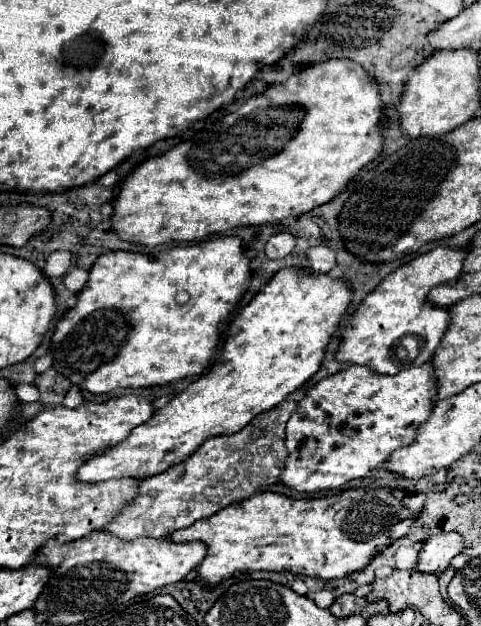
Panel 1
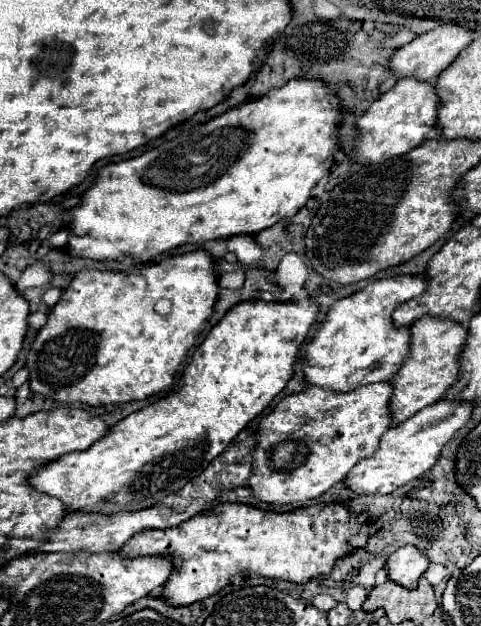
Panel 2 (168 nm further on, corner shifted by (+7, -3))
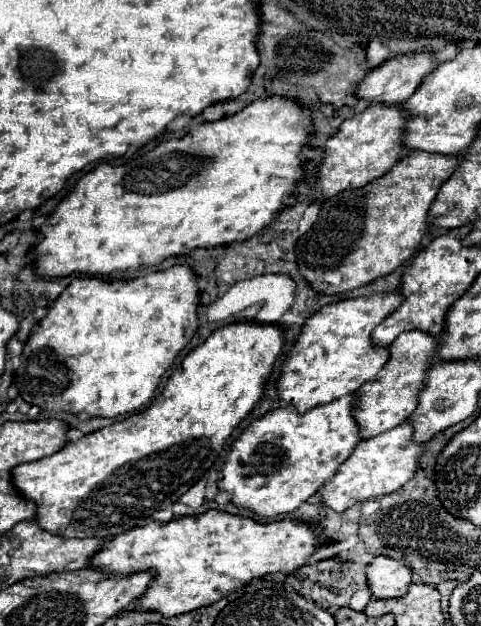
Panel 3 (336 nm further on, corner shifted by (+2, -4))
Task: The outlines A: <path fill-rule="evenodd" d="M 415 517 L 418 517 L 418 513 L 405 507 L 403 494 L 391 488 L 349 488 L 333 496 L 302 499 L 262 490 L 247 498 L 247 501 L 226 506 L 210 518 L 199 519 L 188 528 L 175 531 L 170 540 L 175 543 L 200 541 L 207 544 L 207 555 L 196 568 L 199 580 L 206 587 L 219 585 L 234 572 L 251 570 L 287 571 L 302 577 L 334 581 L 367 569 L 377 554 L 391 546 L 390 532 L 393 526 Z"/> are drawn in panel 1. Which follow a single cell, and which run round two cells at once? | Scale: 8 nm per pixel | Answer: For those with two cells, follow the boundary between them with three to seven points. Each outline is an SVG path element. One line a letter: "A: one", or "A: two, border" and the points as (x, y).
A: one

